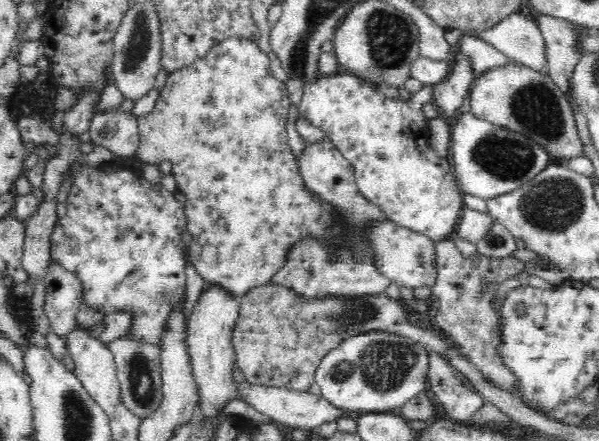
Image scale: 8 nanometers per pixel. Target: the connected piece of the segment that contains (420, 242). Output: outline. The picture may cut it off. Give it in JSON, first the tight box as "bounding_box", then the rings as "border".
{"bounding_box":[368,220,438,288],"border":[[[391,220],[378,222],[372,228],[368,228],[370,241],[376,252],[376,267],[400,286],[408,288],[434,287],[438,271],[436,271],[436,241],[425,234],[414,232],[394,224]]]}

